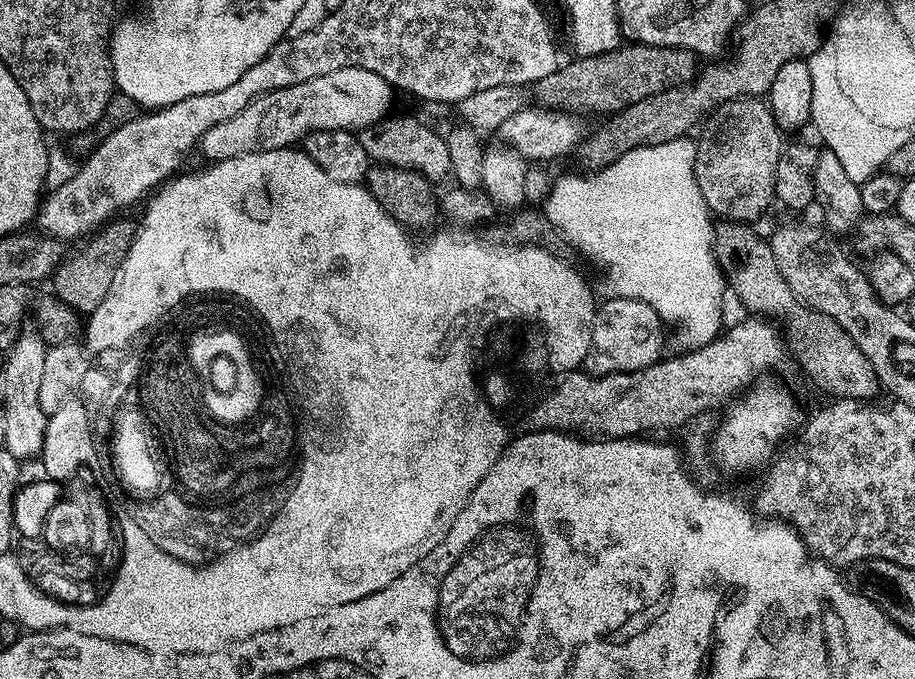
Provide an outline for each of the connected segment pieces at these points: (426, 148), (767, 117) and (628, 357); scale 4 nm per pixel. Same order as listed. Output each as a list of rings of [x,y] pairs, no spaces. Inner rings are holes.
[[[389,114],[377,124],[359,129],[362,150],[366,150],[369,161],[421,172],[433,182],[447,177],[451,173],[451,162],[445,137],[440,132],[436,133],[430,125],[423,124],[416,116],[396,115]]]
[[[760,98],[731,100],[711,113],[703,128],[704,133],[696,140],[696,181],[709,213],[717,217],[720,215],[728,222],[756,222],[752,220],[758,219],[767,210],[768,203],[773,203],[774,170],[782,147],[782,132],[772,117],[772,109]]]
[[[608,298],[597,307],[586,368],[589,373],[605,376],[615,372],[633,372],[661,359],[666,325],[646,302],[634,298]]]

